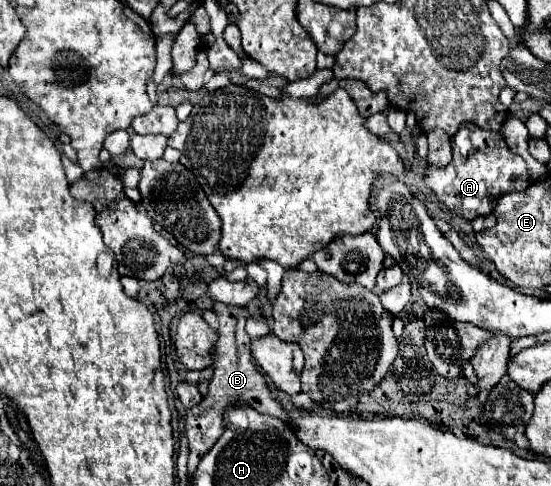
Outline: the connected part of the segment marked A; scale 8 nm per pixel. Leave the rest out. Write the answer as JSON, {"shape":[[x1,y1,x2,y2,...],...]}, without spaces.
{"shape":[[465,123,461,128,467,128,467,130,471,130,469,134,471,134,471,152,469,154,461,154,459,150,457,150,457,146,453,144,453,137,451,138,452,142,452,160,451,164,447,166,447,168,429,168,427,170,427,174,425,174,425,184,437,194,437,198,451,210,451,212,457,212,459,216,463,216,465,220,475,220,475,218,479,218,479,216,487,216,487,214,491,214,491,210,495,208,495,204,497,204,497,200,503,196,503,194,507,194,507,192,515,192,515,190,523,190,523,188,527,188,529,186,529,176,527,176,527,164,525,164,525,160,521,158,521,156,517,156,517,154,513,154,511,150,509,150,509,146,505,144,505,140,503,140,503,136,501,136,501,132,489,132,489,130,481,130,477,125,473,123]]}

